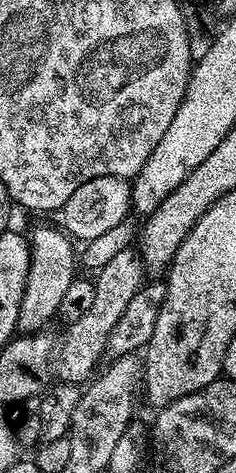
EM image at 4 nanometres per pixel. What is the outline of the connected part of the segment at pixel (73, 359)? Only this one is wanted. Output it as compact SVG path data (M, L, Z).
M135 247L114 253L101 266L100 273L94 276L93 304L83 318L78 318L78 322L63 329L64 337L58 340L58 347L54 352L54 372L63 383L80 386L93 379L94 373L101 367L100 359L105 359L108 339L114 326L118 326L118 318L122 318L130 298L134 298L134 294L138 294L138 290L146 283L144 275L144 261L140 259L139 251Z

